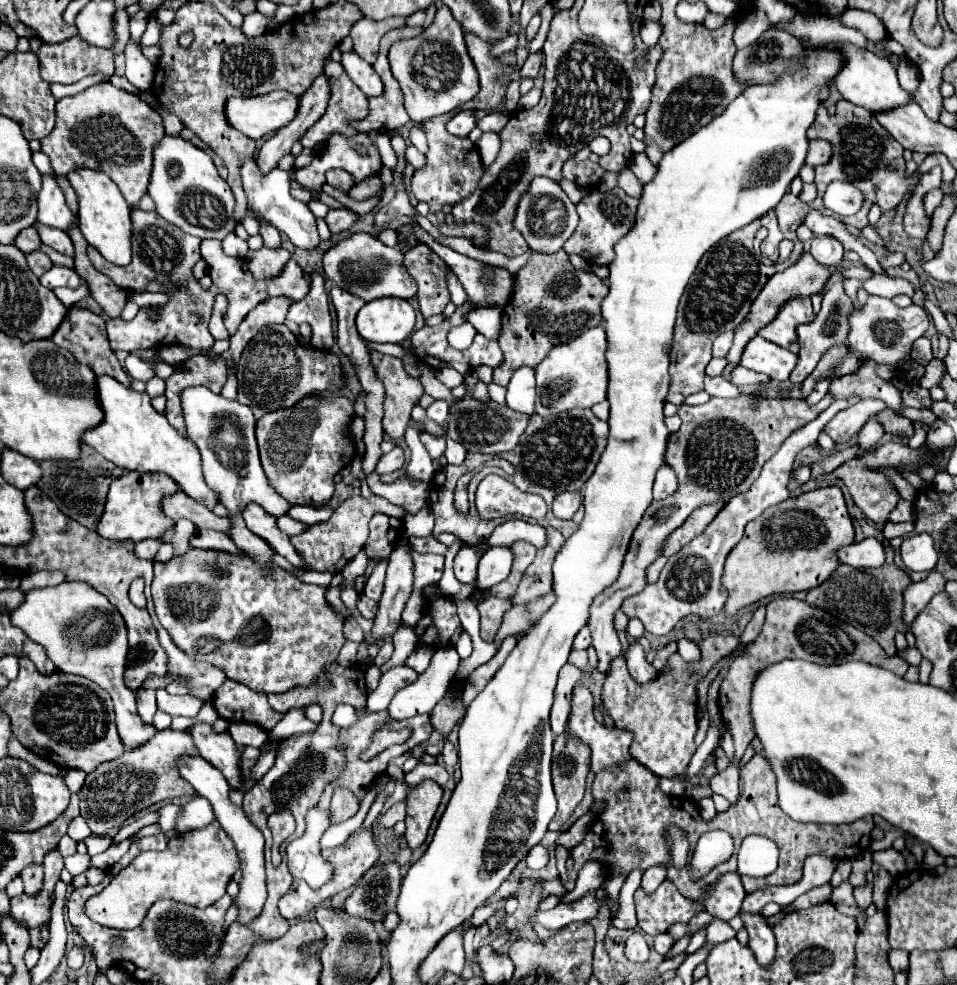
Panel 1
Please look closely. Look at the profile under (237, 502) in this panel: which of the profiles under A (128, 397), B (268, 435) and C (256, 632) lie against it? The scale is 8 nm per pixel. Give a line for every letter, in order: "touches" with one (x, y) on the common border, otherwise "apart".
A: touches (202, 470)
B: touches (263, 468)
C: touches (259, 566)

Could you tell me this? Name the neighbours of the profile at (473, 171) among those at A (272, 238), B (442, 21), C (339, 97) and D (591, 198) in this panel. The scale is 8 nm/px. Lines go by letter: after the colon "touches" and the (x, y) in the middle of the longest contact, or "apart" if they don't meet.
A: apart
B: touches (437, 115)
C: apart
D: apart

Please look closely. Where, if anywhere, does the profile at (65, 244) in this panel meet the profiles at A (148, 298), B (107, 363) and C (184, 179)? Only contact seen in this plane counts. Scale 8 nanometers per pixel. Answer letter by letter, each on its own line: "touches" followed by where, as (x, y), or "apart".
A: apart
B: apart
C: apart

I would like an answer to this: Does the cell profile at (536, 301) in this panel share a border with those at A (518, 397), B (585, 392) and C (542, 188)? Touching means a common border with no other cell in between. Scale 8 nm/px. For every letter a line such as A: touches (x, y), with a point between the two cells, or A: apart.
A: touches (518, 370)
B: touches (549, 351)
C: touches (548, 253)

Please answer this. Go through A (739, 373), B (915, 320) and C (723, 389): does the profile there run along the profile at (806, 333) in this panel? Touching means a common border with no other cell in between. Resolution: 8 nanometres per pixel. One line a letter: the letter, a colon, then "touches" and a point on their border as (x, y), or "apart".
A: apart
B: touches (847, 324)
C: apart

